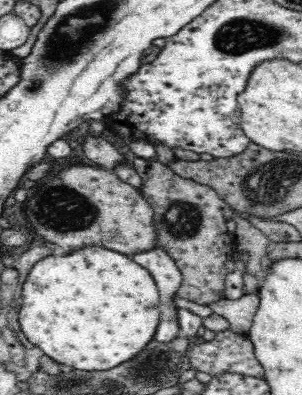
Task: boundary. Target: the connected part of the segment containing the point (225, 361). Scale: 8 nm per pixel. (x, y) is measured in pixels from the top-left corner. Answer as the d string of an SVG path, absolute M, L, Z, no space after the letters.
M231 329L219 331L213 341L189 347L185 357L195 371L209 375L241 373L251 377L265 377L265 369L255 357L255 349L249 337L241 337Z

